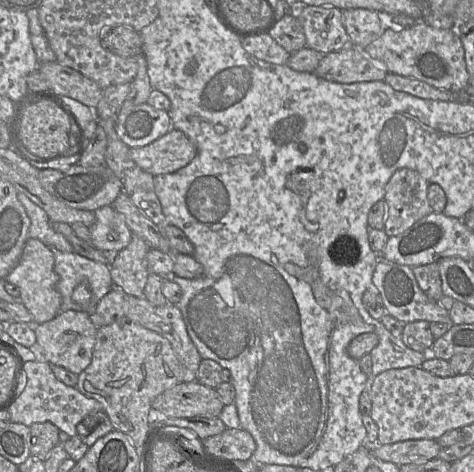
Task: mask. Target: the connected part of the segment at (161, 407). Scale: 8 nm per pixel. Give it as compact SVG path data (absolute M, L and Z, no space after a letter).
M197 380L178 383L152 402L152 409L170 418L217 418L224 406L215 389Z

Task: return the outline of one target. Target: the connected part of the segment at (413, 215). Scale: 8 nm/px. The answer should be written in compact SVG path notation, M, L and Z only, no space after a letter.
M396 170L385 187L387 205L384 231L389 237L402 234L432 212L427 192L429 182L416 170Z

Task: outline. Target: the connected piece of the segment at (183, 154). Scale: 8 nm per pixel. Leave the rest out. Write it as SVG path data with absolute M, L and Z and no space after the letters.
M172 128L146 146L130 148L129 154L137 166L157 176L188 165L197 155L197 147L181 130Z

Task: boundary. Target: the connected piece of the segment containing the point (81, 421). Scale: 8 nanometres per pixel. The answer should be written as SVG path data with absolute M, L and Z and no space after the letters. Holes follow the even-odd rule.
M26 361L24 371L26 375L24 389L8 410L11 422L28 427L34 423L50 422L69 437L79 435L81 440L94 430L92 419L84 418L92 413L104 411L98 401L84 396L76 387L63 384L56 378L51 365L46 361ZM84 424L85 428L90 424L90 428L84 430Z

